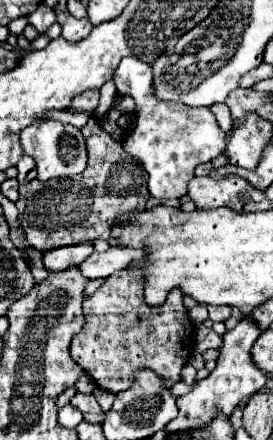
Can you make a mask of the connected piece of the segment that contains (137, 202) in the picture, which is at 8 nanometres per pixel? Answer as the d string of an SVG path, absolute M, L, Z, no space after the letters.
M90 119L82 127L82 135L86 139L88 165L80 177L72 177L70 187L50 187L50 181L42 183L38 179L20 185L20 199L16 201L20 213L18 221L28 243L40 251L74 245L80 241L108 239L116 221L124 221L140 213L150 199L146 189L148 173L144 165L130 157L96 119Z

